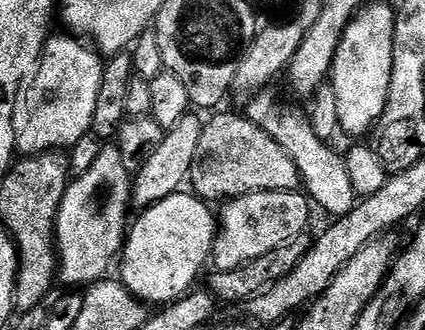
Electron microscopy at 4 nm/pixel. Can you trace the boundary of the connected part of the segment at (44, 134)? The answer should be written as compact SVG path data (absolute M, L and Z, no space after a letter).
M54 33L46 40L41 63L28 87L29 119L17 135L16 153L21 156L41 154L44 150L64 151L93 128L95 100L99 100L99 84L103 84L105 62L92 45L76 36L60 33Z

